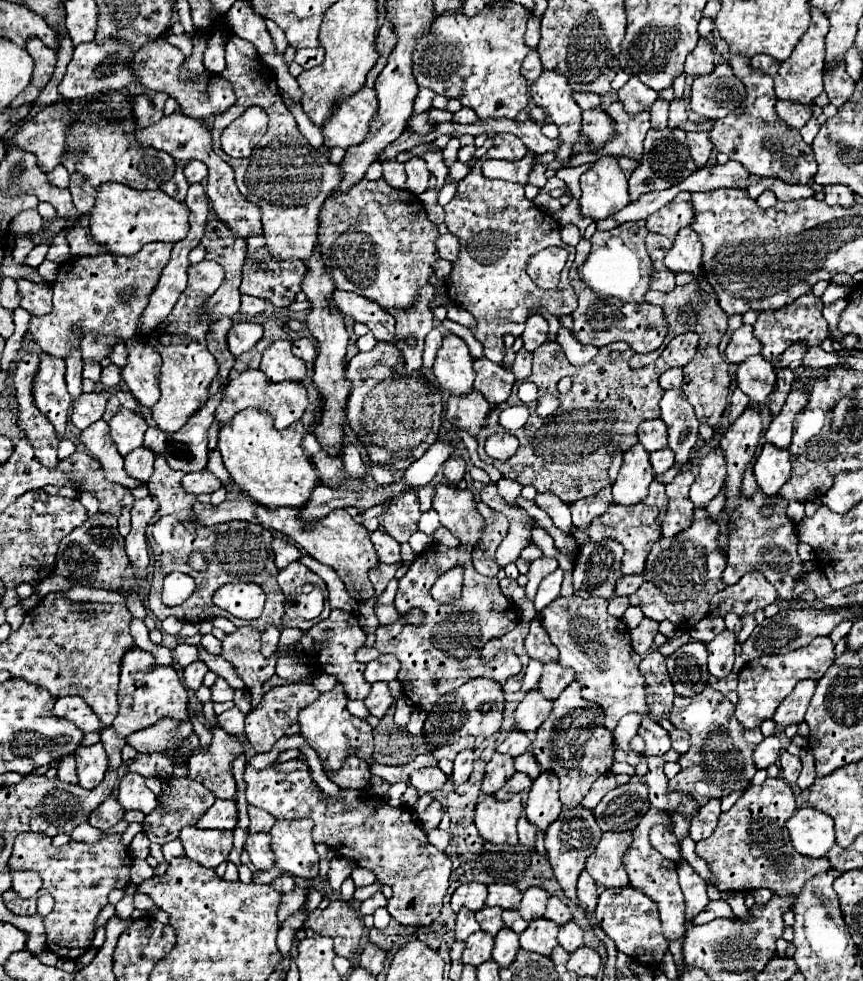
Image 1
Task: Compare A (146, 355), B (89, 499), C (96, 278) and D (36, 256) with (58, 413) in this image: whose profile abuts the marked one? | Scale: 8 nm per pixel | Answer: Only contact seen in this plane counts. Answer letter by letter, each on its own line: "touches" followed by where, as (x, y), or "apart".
A: apart
B: apart
C: touches (52, 354)
D: apart

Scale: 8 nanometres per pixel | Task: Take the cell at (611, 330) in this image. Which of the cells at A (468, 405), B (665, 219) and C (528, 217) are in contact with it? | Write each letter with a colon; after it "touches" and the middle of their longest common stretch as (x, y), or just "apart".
A: apart
B: apart
C: touches (577, 299)

